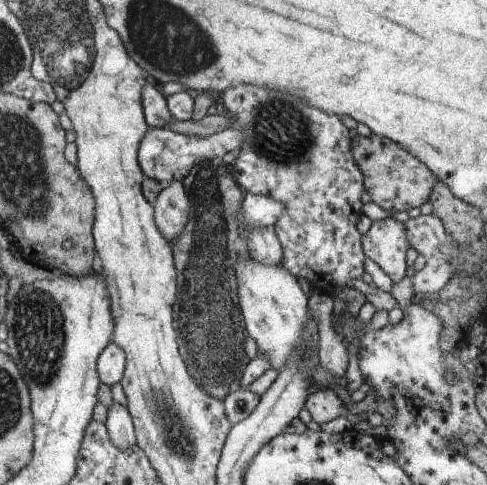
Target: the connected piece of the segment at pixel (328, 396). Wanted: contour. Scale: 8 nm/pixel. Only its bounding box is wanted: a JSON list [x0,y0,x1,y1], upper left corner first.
[306,388,351,425]

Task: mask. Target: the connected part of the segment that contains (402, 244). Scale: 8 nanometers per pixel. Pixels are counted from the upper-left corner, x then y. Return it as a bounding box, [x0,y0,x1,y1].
[363,217,410,283]

